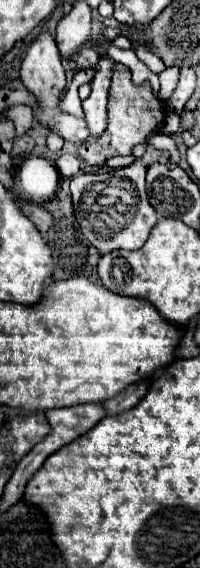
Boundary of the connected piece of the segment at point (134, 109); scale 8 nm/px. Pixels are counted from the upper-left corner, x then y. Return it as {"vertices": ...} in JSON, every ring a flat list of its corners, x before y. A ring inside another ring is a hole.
{"vertices":[[121,63,113,67,107,111,109,111,109,127,105,129,105,133,99,139,87,139,79,147,79,155,93,167,103,165,107,159,117,155,131,155,133,147,143,143,149,133,157,133,165,123,165,117,169,115,169,109,161,99,155,97,151,85,145,81,139,87,135,87,131,83,131,69,127,69]]}

